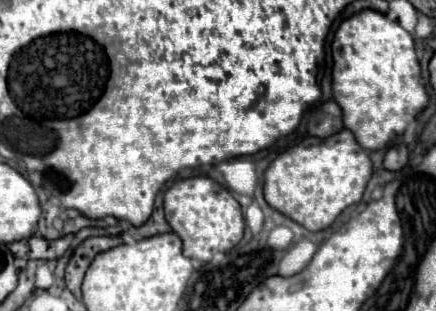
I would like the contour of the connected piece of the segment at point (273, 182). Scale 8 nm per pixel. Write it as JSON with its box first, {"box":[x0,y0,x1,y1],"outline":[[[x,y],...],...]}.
{"box":[263,130,371,232],"outline":[[[341,130],[325,140],[307,136],[267,166],[263,174],[263,196],[271,208],[317,232],[327,228],[347,206],[361,200],[369,176],[371,160],[349,130]]]}

